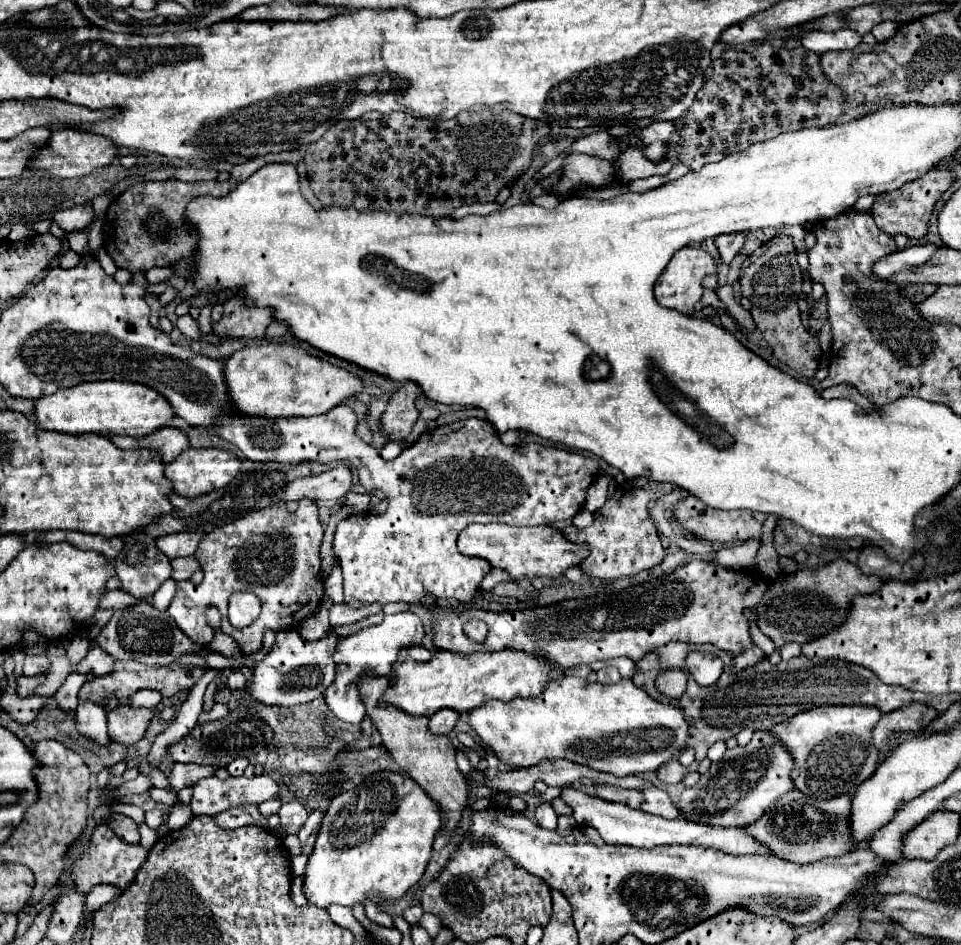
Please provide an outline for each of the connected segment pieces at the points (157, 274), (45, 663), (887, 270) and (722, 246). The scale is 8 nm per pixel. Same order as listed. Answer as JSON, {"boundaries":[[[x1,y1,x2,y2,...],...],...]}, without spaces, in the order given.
{"boundaries":[[[153,267,151,271,147,271,147,273,145,273,147,281,151,281,153,285,163,283,169,275,173,275,173,271,171,271,171,269,167,269,167,267]],[[27,655,23,663,23,675,35,677,35,675,45,675,51,669,51,661,45,655]],[[911,245,905,247,901,251,895,251,891,255,887,255,885,259,879,259,875,263,875,267,871,269,871,273,879,279,885,279,887,275,893,275,895,271,903,271,903,269,915,269,919,265,925,263,927,257,931,257,937,251,935,245]],[[721,235,721,237,717,237,715,245,719,249,721,261,729,265,733,261,733,257,739,253,739,249,743,247,743,241,745,241,745,235]]]}

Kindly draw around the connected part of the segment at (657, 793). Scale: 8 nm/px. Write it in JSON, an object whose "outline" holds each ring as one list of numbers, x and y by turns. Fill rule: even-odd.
{"outline":[[645,785,645,787,641,787,641,793,643,793,643,801,639,805,641,811,647,811,647,813,653,813,653,815,659,815,665,819,679,817,679,811,675,811,675,805,671,803,669,795,661,787]]}

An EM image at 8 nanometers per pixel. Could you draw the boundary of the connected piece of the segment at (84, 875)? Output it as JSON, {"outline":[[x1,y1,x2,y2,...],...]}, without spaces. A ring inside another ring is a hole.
{"outline":[[99,825,93,833,93,841,85,855,75,859,71,873,75,875,75,883,79,893,87,895,93,885,97,883,107,883,107,885,117,885,119,889,125,889,137,875,139,867,145,863,147,851,141,845,127,845,123,843,107,825]]}

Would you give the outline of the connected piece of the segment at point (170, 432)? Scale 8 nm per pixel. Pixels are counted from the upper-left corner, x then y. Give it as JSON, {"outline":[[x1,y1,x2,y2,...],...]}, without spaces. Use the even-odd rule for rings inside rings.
{"outline":[[163,427,151,435,145,435,139,439,141,449,153,449,159,453,163,463,173,461,179,453,183,453,189,447,189,439,179,429]]}

